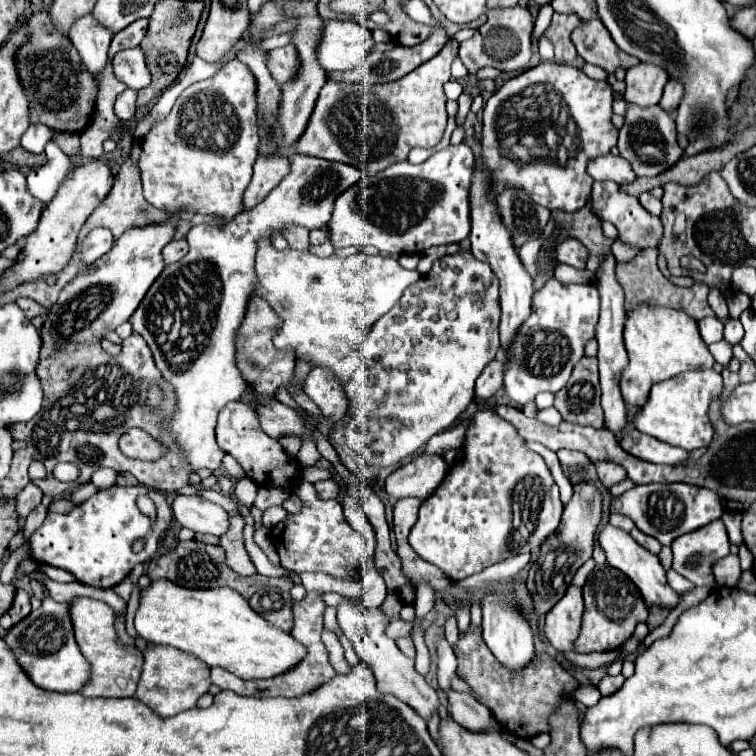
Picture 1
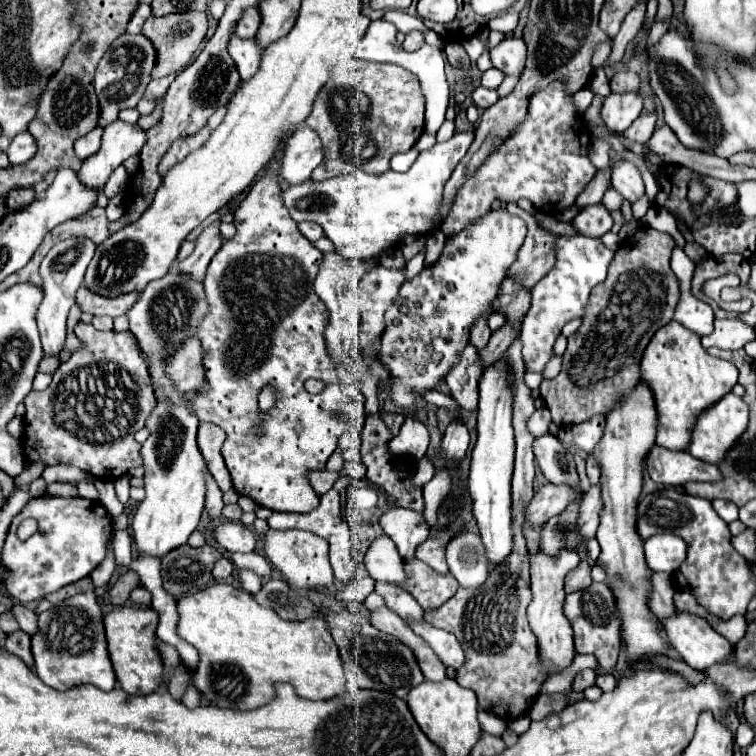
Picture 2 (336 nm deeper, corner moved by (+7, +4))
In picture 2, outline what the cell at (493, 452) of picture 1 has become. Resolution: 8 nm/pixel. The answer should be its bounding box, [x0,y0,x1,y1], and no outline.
[525,484,575,526]

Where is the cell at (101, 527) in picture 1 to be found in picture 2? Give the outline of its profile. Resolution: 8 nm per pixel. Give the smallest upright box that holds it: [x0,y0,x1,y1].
[1,496,113,602]

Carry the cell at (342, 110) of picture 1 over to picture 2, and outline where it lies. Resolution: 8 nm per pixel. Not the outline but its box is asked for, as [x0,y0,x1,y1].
[305,62,425,180]

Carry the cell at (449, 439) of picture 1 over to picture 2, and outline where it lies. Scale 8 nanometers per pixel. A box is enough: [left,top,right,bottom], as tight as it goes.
[425,390,461,412]

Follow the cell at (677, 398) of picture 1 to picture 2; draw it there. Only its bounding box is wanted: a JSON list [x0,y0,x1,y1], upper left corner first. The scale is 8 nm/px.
[687,394,749,464]

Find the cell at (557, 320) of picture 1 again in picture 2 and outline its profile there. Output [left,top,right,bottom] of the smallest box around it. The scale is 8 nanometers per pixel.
[523,236,613,374]

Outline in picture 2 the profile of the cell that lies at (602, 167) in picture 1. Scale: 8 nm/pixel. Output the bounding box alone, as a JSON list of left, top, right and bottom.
[611,160,645,202]

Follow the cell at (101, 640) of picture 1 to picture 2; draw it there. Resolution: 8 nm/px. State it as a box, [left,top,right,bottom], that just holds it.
[103,606,163,694]

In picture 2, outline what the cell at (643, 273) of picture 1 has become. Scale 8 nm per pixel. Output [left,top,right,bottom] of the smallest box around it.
[539,226,681,426]

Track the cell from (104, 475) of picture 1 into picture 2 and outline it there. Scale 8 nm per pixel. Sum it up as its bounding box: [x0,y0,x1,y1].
[77,480,99,500]

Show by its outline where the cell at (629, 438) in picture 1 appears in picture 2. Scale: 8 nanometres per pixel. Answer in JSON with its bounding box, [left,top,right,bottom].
[645,446,721,486]

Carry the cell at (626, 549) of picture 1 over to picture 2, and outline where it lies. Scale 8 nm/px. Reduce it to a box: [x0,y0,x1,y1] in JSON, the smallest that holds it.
[659,612,733,670]

